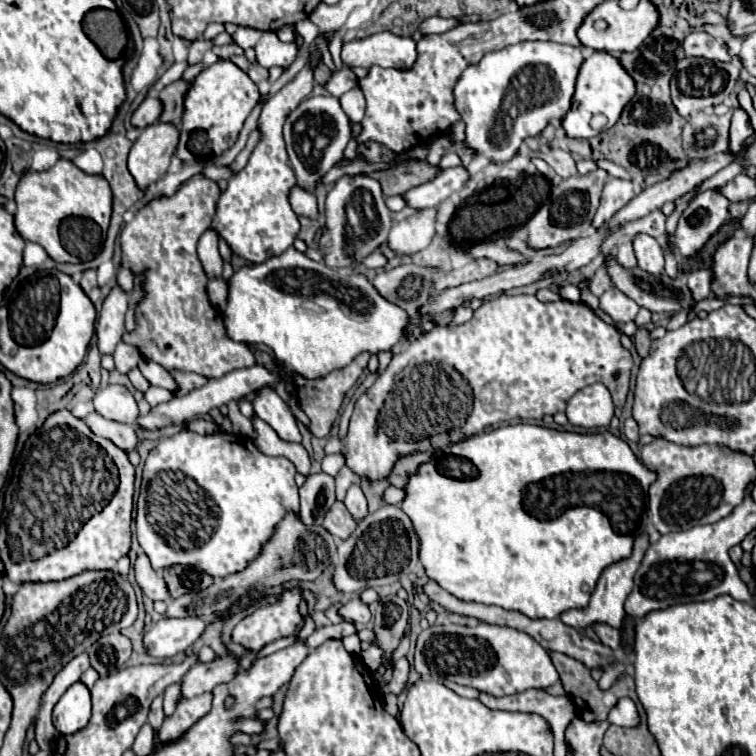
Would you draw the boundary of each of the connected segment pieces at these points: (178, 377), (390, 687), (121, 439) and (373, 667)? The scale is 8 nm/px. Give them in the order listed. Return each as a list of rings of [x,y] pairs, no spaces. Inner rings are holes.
[[[171,371],[171,375],[175,377],[175,381],[179,383],[179,393],[177,395],[185,395],[187,391],[201,387],[207,383],[207,379],[203,375],[197,373],[183,373],[183,371]]]
[[[401,657],[401,659],[397,659],[395,661],[395,665],[393,665],[395,669],[395,673],[393,673],[393,679],[389,681],[389,684],[386,685],[382,691],[384,694],[392,693],[395,695],[399,695],[401,693],[401,689],[405,687],[405,681],[407,681],[407,675],[409,675],[409,661],[405,659],[405,657]]]
[[[91,411],[83,421],[91,427],[91,431],[95,435],[113,441],[123,451],[131,451],[137,445],[137,433],[135,433],[135,429],[131,425],[115,423],[111,419],[103,419],[97,411]]]
[[[372,644],[369,649],[360,653],[360,659],[369,671],[375,672],[381,664],[382,654],[383,651],[381,651],[381,648],[377,647],[375,644]]]

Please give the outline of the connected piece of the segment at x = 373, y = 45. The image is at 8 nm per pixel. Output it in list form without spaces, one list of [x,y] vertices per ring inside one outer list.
[[[389,31],[375,33],[365,39],[343,43],[341,61],[345,67],[395,67],[409,69],[415,63],[417,51],[411,37],[397,37]]]

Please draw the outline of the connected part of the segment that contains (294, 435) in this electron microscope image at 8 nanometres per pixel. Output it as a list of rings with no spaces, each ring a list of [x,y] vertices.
[[[261,387],[253,399],[255,413],[267,421],[281,439],[285,441],[301,441],[301,433],[293,413],[287,403],[277,395],[273,387]]]

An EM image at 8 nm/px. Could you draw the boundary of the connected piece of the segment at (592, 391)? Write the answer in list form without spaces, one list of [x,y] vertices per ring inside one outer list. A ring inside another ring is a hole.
[[[593,383],[591,387],[577,391],[569,399],[565,413],[569,417],[569,423],[575,427],[607,427],[613,417],[613,401],[603,383]]]

